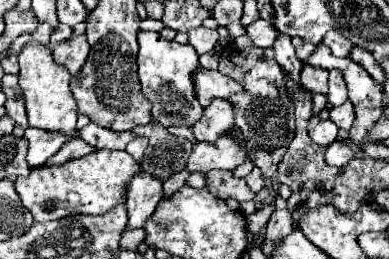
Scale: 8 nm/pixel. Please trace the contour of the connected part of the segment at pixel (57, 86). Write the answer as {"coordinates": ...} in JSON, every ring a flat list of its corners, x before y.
{"coordinates":[[31,43,23,47,23,51,19,53,19,67,21,67,19,85,25,93,29,125,37,129,45,129,45,131,65,133,65,137,75,139,79,135,77,133,77,105,69,89,69,81,71,81,69,71,57,65,53,61,51,51,39,43]]}

